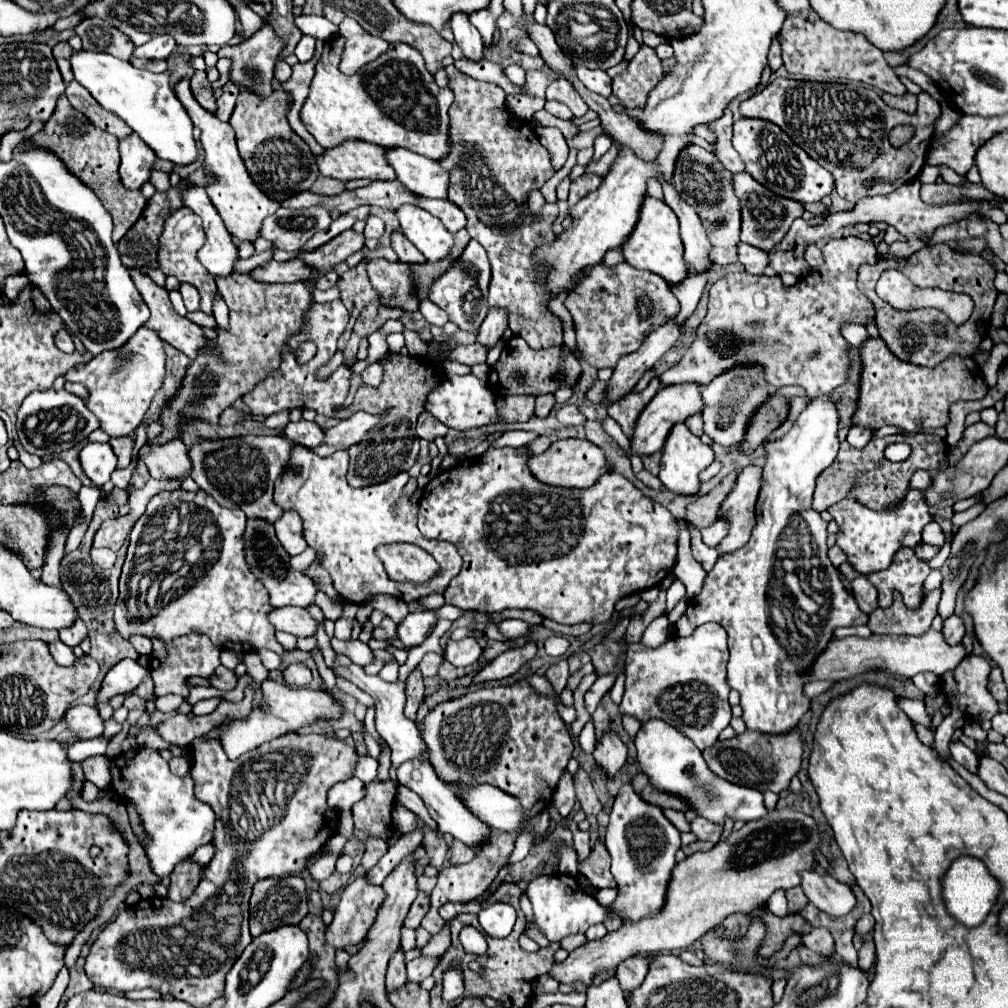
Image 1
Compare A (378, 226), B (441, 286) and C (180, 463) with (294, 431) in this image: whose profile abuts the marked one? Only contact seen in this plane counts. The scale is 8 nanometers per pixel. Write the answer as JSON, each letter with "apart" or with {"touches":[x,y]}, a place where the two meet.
{"A":"apart","B":"apart","C":"apart"}

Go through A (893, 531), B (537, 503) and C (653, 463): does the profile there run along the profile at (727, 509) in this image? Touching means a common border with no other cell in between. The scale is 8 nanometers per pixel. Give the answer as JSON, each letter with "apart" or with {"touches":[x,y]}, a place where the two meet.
{"A":"apart","B":"apart","C":"apart"}

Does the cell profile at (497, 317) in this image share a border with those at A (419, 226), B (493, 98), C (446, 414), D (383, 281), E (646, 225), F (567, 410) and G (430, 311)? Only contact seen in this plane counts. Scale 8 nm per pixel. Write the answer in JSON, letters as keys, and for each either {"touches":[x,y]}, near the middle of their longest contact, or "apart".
{"A":"apart","B":{"touches":[499,306]},"C":"apart","D":"apart","E":"apart","F":"apart","G":"apart"}

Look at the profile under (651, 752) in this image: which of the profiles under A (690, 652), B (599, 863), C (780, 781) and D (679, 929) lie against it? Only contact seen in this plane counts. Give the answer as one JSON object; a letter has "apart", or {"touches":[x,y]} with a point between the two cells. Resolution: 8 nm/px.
{"A":{"touches":[677,729]},"B":"apart","C":{"touches":[724,779]},"D":{"touches":[757,818]}}

